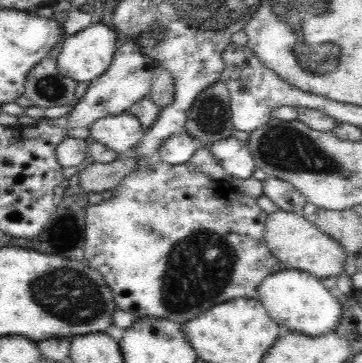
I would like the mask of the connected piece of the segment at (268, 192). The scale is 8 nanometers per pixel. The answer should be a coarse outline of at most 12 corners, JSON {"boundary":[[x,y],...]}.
{"boundary":[[263,181],[277,210],[302,215],[307,200],[290,183]]}

